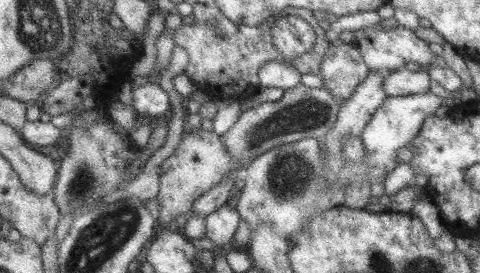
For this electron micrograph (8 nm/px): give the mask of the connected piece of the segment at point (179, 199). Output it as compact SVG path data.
M202 129L182 136L181 142L170 158L167 157L158 166L159 188L156 199L159 203L158 214L155 217L156 231L169 228L169 222L175 220L178 214L190 214L191 205L211 187L219 184L219 180L233 168L230 153L220 143L220 137L213 132Z

